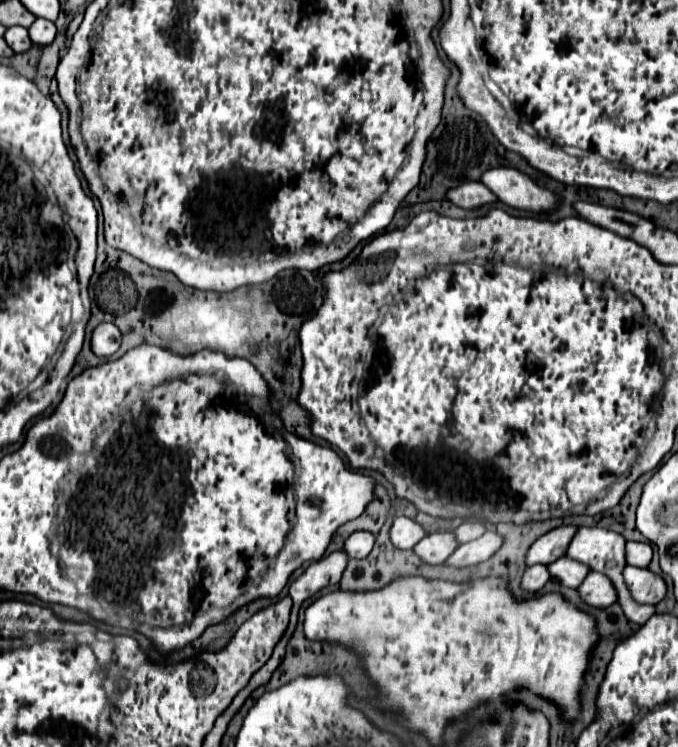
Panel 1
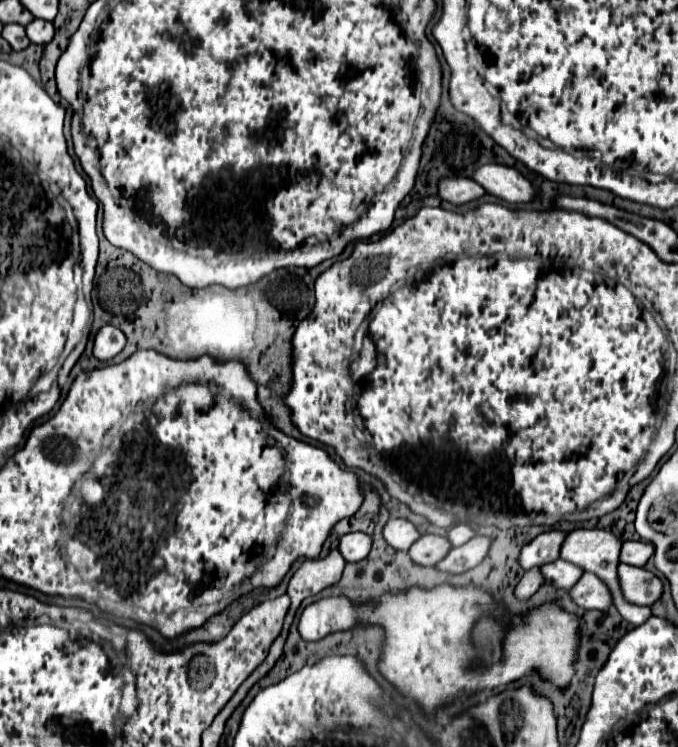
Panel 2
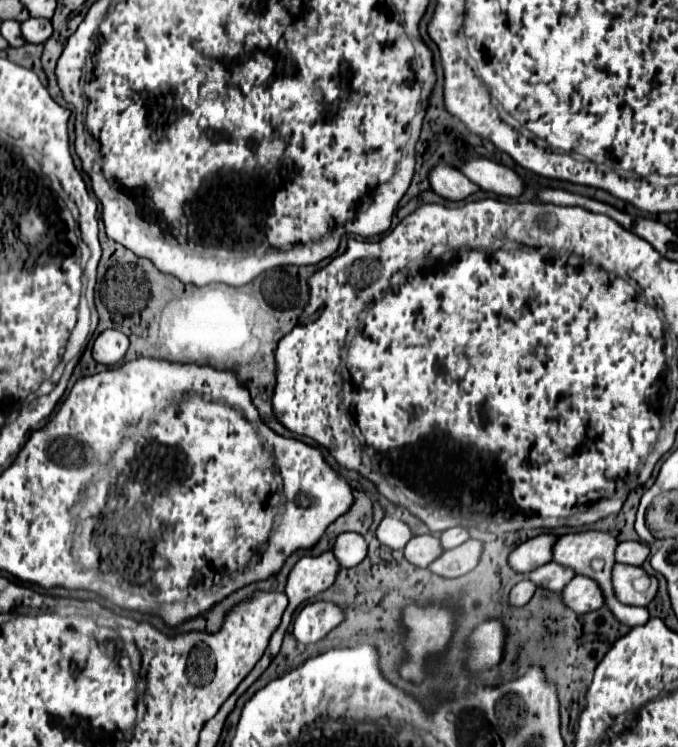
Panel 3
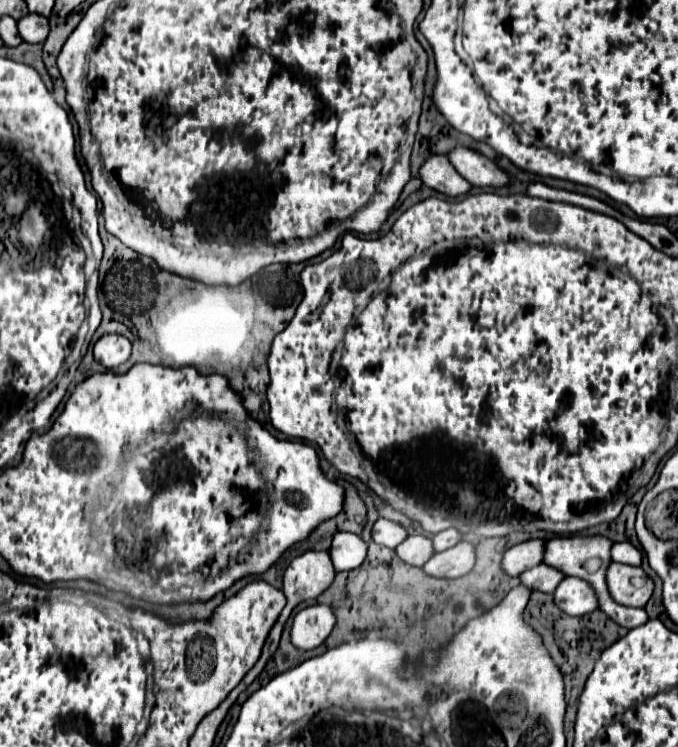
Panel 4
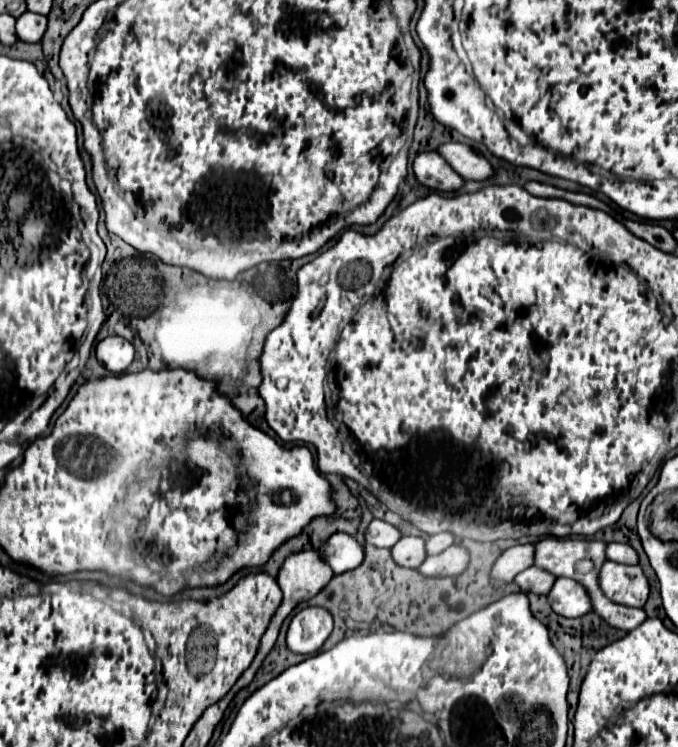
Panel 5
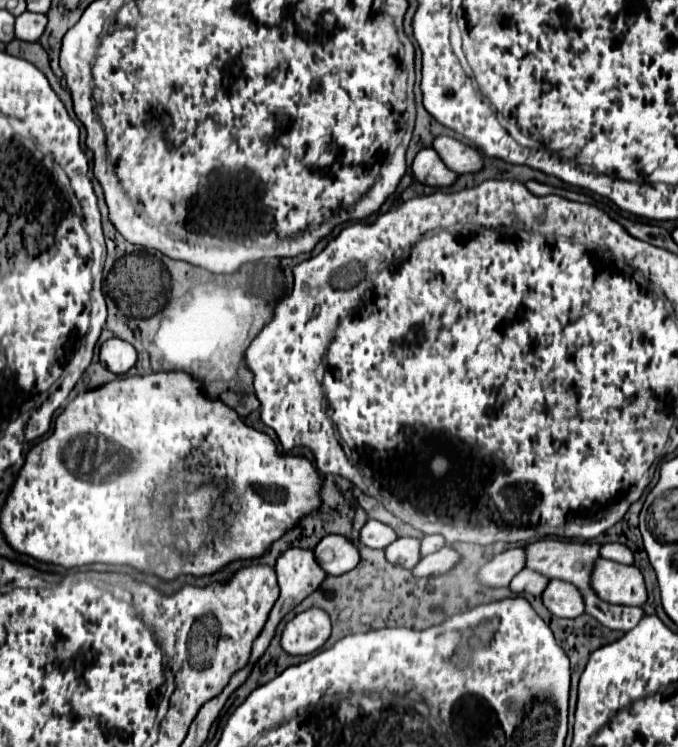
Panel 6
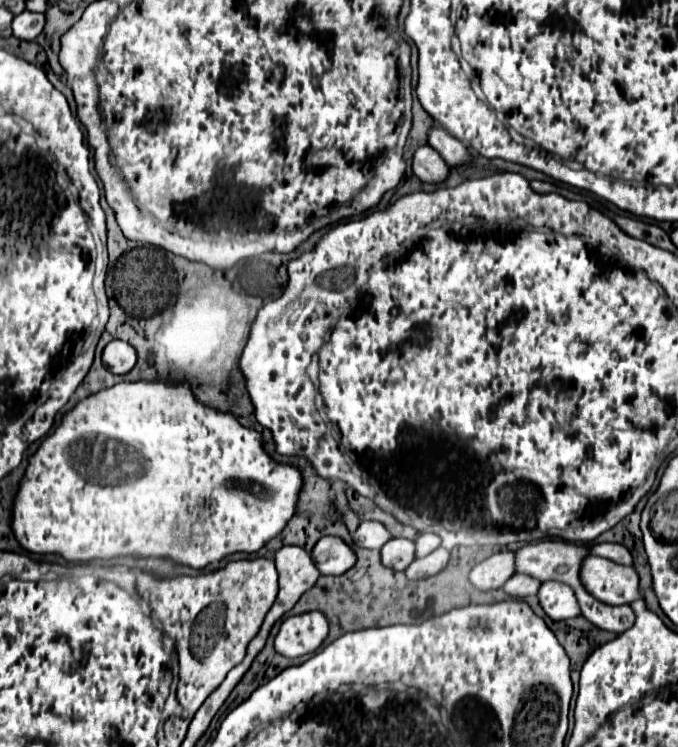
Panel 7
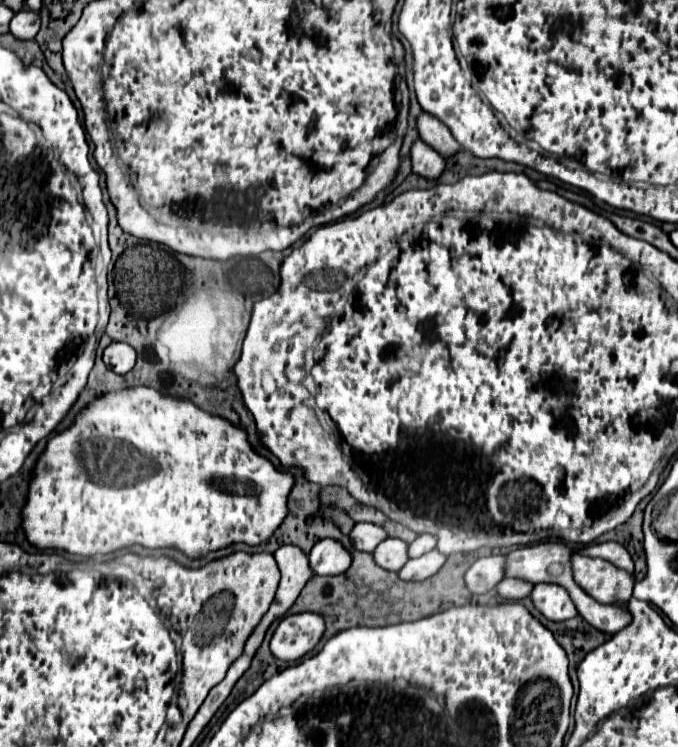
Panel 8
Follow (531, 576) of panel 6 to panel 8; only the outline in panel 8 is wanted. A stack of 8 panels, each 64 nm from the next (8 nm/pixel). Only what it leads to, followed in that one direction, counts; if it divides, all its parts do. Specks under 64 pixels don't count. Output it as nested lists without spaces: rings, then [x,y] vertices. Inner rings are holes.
[[[504,578],[498,586],[496,586],[498,594],[506,600],[522,600],[530,594],[532,584],[524,582],[524,580],[516,580],[516,578]]]

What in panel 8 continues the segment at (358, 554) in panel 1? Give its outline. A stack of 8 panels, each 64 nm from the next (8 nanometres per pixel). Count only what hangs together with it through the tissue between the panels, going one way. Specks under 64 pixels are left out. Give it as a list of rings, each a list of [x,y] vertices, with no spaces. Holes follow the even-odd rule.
[[[324,538],[320,540],[312,552],[308,554],[310,558],[310,568],[316,576],[336,576],[336,574],[342,574],[352,558],[350,558],[350,552],[336,540],[332,538]]]

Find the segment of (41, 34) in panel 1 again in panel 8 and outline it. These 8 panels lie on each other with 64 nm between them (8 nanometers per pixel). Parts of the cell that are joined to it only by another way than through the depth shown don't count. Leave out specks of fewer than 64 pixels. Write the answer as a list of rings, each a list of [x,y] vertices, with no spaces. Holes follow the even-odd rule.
[[[20,10],[10,20],[10,34],[16,36],[18,40],[32,40],[38,34],[38,30],[40,30],[40,16],[36,16],[36,12]]]

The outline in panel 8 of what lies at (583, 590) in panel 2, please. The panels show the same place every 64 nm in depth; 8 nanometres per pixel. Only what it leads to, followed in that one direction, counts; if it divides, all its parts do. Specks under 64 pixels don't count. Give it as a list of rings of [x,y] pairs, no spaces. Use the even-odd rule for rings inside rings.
[[[536,584],[530,592],[530,598],[534,606],[552,622],[570,620],[578,614],[568,592],[558,584]]]

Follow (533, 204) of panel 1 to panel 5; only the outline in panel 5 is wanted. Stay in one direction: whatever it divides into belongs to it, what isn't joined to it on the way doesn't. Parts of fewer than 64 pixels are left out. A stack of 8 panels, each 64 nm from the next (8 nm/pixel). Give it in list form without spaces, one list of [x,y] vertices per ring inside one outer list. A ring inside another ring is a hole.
[[[444,142],[440,144],[438,154],[458,172],[464,180],[486,180],[492,176],[490,162],[468,144],[462,142]]]

